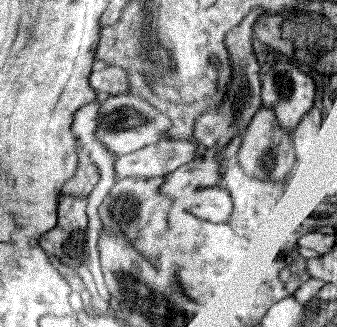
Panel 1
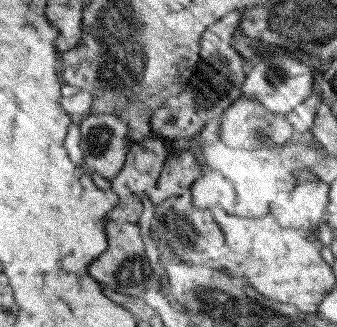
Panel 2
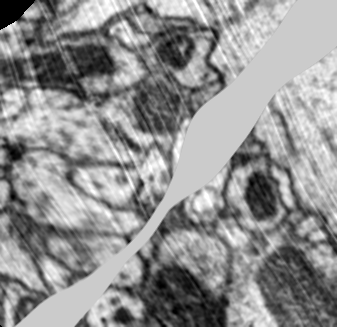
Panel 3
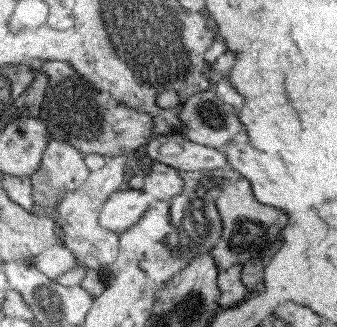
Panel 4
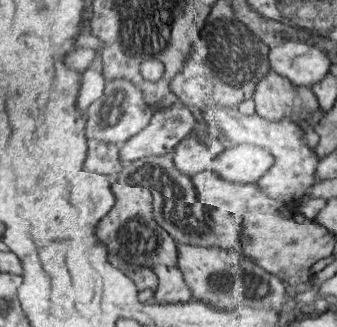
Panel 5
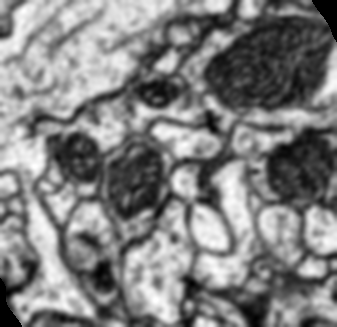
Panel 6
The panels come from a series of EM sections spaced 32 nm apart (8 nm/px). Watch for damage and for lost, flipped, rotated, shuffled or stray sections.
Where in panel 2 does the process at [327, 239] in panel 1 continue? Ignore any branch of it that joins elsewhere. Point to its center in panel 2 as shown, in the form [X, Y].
[311, 198]

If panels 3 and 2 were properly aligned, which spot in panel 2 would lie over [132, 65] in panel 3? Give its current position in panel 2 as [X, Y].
[183, 286]

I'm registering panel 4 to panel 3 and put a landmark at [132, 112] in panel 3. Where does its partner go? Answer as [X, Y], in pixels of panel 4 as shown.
[164, 249]

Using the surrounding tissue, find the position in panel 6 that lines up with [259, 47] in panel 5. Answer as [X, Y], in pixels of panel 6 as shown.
[318, 189]

